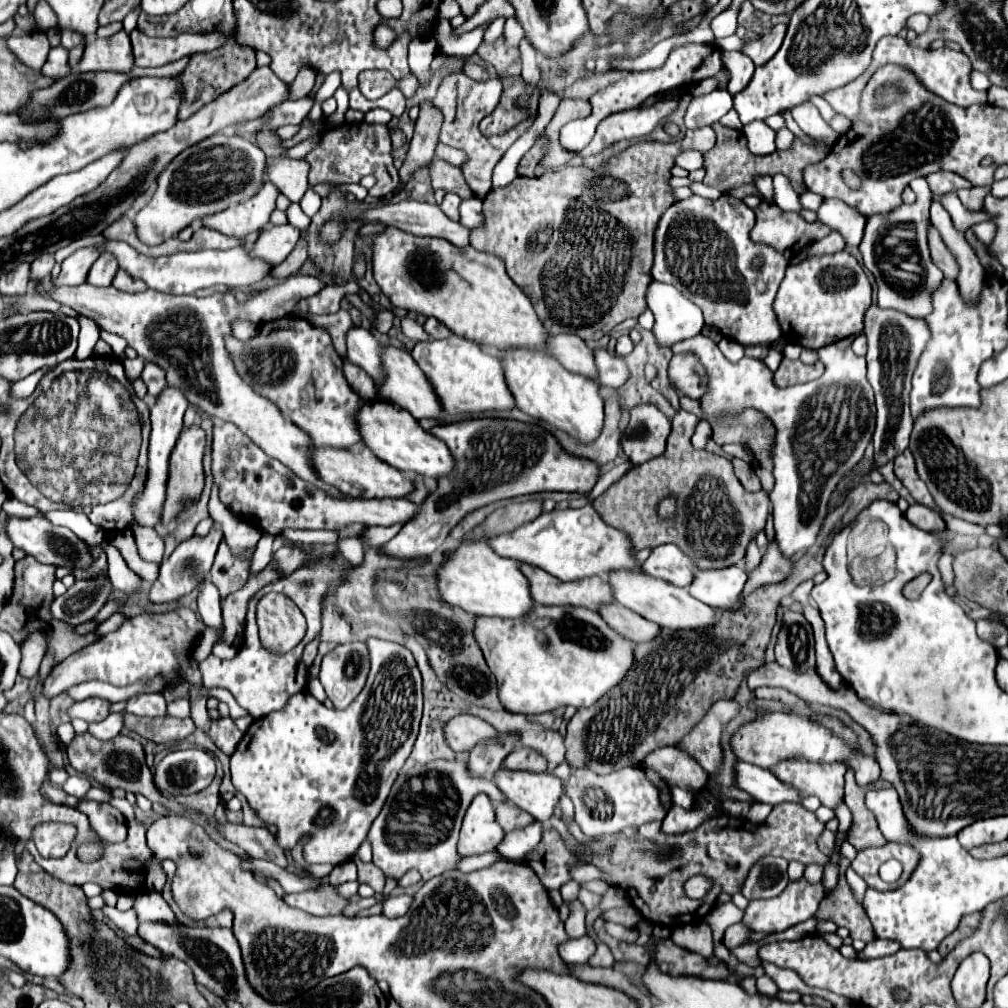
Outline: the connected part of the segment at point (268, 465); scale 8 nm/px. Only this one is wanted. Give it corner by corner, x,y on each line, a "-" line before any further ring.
217,423
213,429
213,477
219,485
219,499
221,503
237,515
241,521
259,527
261,531
269,531
273,535
279,535
283,527
299,527
299,529
329,529
335,531
337,523
365,523
365,527
371,525
383,525
391,527
395,523
409,523
417,517
421,505
409,501
409,499
329,499
327,495
321,495
315,487
309,487
309,483
297,479
297,475
289,473
283,463
277,459
265,455
251,439
247,439
233,423

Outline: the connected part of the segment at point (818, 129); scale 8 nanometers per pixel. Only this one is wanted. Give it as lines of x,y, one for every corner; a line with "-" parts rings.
805,103
805,105
801,105
801,107
795,107
795,109
791,111
791,115
793,115
795,123
797,123
809,137
813,137
815,141
821,141
821,143
825,143
827,147
833,147
833,145
837,143
839,133
833,131
833,129
827,125
827,121
821,117
821,113
817,111
817,107
815,107
813,103

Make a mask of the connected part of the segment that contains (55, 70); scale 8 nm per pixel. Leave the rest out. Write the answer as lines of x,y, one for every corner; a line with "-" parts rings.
61,45
55,47
55,49
51,49
51,53
47,57
47,63
43,65
41,73
47,75
47,77
51,77
53,81
61,81
63,77
71,75
73,67
67,63
67,49
61,47

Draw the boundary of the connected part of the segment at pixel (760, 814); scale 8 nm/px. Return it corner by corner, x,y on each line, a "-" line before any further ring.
753,803
749,813
747,813
747,819
751,823
763,823
767,819
767,815
769,815
769,805
765,805
765,803

